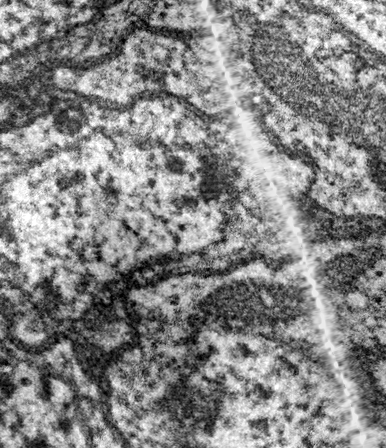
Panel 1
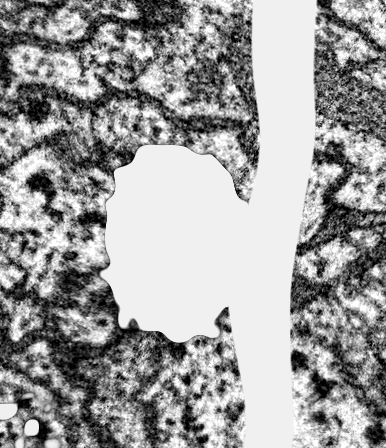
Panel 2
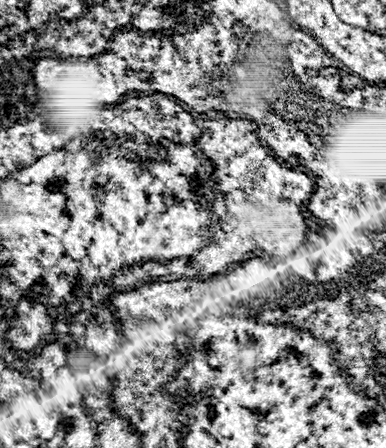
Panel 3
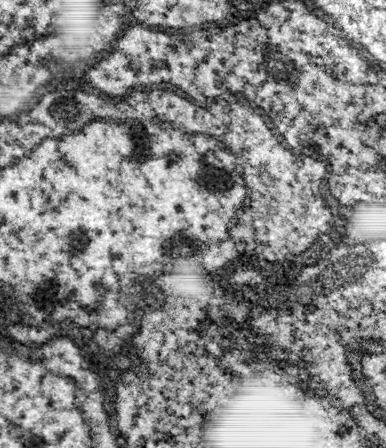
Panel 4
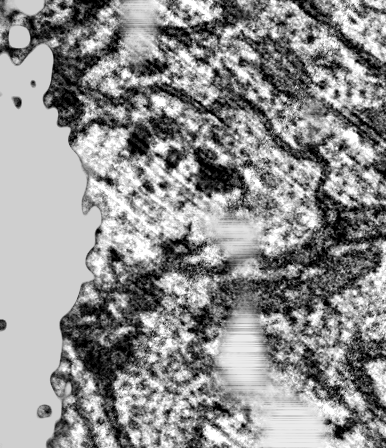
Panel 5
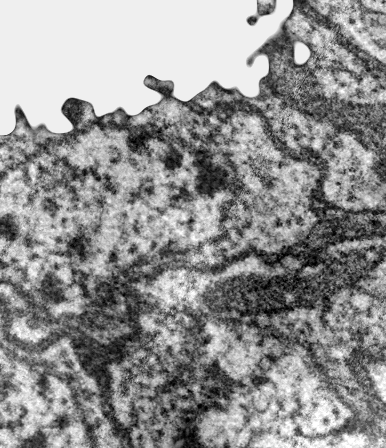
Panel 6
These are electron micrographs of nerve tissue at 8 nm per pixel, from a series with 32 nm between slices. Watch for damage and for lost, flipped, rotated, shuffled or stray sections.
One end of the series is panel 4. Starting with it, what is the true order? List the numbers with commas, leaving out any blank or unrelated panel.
4, 5, 6, 1, 3, 2

